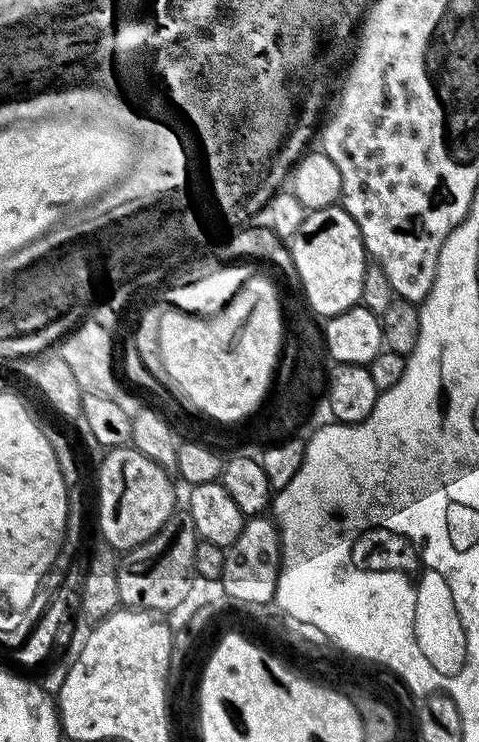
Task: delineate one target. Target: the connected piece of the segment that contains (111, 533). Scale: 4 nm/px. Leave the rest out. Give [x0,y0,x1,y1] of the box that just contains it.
[98,447,177,552]

